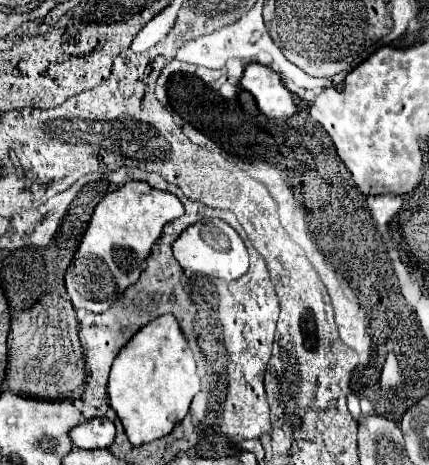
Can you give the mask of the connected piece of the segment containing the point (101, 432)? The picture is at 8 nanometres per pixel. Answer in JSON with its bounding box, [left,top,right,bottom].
[70,417,116,449]

